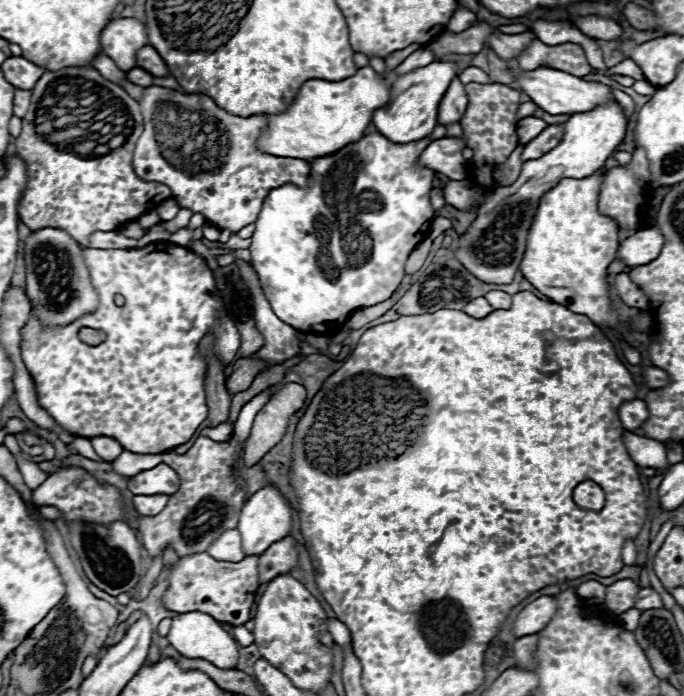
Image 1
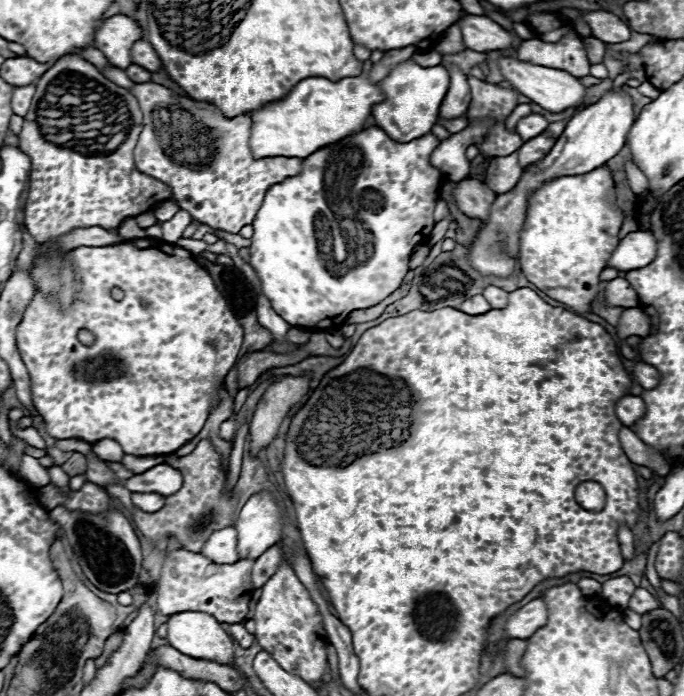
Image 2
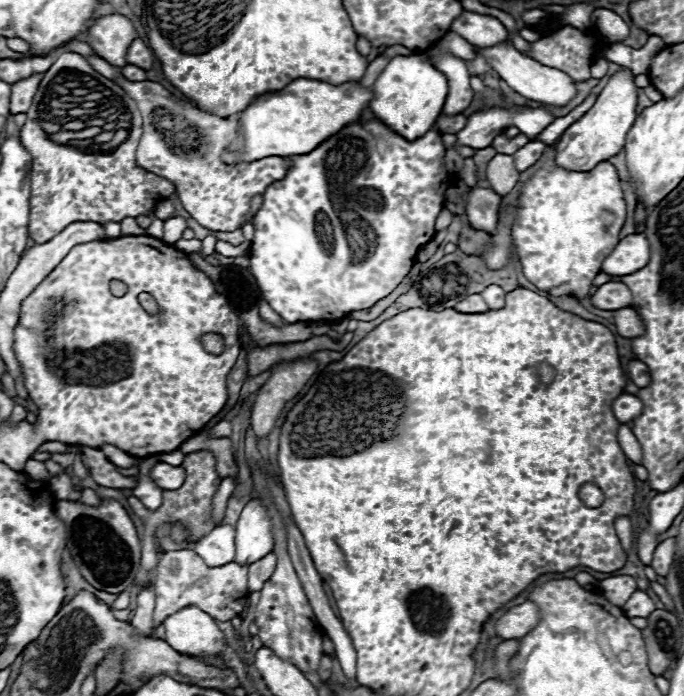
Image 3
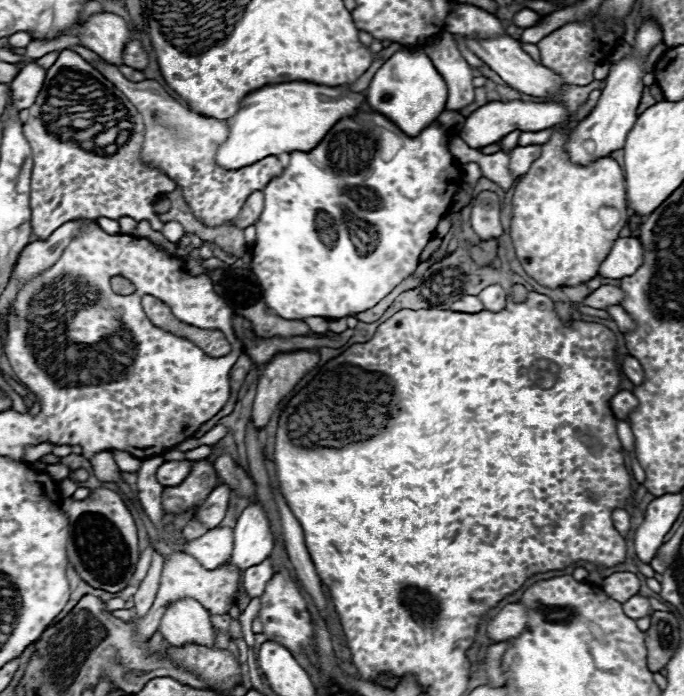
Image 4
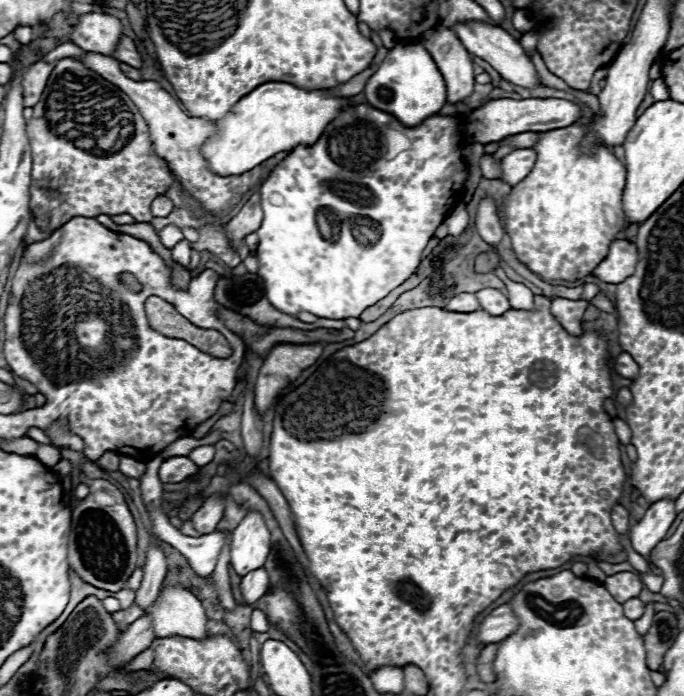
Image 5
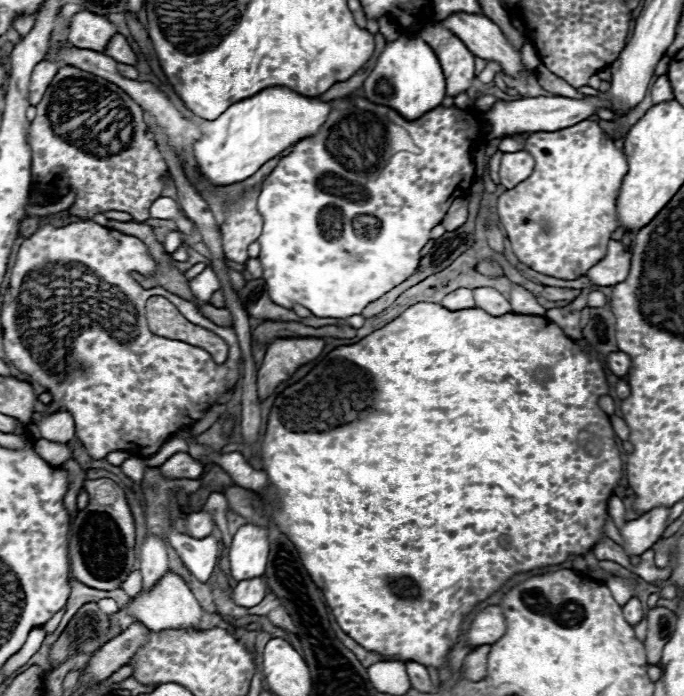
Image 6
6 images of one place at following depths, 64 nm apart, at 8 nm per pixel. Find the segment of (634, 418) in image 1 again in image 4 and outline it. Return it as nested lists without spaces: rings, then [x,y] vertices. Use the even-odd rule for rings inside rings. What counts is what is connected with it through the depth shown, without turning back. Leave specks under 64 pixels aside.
[[[622,390],[622,392],[618,392],[618,394],[612,398],[610,404],[612,404],[612,412],[616,414],[616,418],[618,418],[618,420],[626,420],[626,418],[630,416],[630,412],[636,410],[638,400],[634,398],[632,392]]]

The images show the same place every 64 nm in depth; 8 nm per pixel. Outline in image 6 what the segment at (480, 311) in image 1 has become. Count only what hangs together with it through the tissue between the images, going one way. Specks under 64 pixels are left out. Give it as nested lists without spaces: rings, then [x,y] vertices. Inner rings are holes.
[[[460,288],[460,290],[452,292],[452,294],[448,294],[448,296],[442,300],[442,306],[448,308],[448,310],[466,310],[466,308],[474,308],[472,290]]]

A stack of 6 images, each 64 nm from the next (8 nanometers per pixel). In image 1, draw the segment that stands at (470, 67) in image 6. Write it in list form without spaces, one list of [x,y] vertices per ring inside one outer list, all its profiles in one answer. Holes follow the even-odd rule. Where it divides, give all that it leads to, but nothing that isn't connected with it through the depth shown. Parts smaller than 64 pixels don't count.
[[[454,78],[454,82],[450,84],[450,88],[446,90],[446,94],[440,102],[438,124],[448,126],[448,124],[454,124],[454,122],[460,122],[462,114],[466,110],[466,104],[468,104],[468,98],[466,98],[466,92],[464,92],[464,86],[460,84],[458,78]]]

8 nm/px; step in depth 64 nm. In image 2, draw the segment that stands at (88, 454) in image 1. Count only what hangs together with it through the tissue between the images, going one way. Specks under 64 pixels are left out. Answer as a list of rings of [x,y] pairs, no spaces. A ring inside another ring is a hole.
[[[77,439],[58,440],[57,446],[63,451],[75,451],[86,455],[92,451],[92,445]]]

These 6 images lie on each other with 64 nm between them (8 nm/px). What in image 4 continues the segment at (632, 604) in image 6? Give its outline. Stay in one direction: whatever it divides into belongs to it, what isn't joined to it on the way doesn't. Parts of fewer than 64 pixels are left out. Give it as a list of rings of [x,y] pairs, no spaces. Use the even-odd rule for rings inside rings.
[[[636,594],[636,596],[632,596],[628,602],[624,602],[622,608],[624,608],[624,614],[630,616],[630,618],[634,618],[634,620],[648,616],[650,610],[652,610],[652,608],[650,608],[650,600],[644,598],[644,596],[640,596],[640,594]]]

